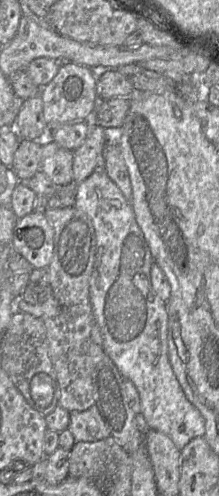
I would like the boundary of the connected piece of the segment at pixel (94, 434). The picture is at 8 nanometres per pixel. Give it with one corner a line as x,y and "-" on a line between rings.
95,404
87,410
69,411
67,429
72,432
75,442
97,441
111,436

